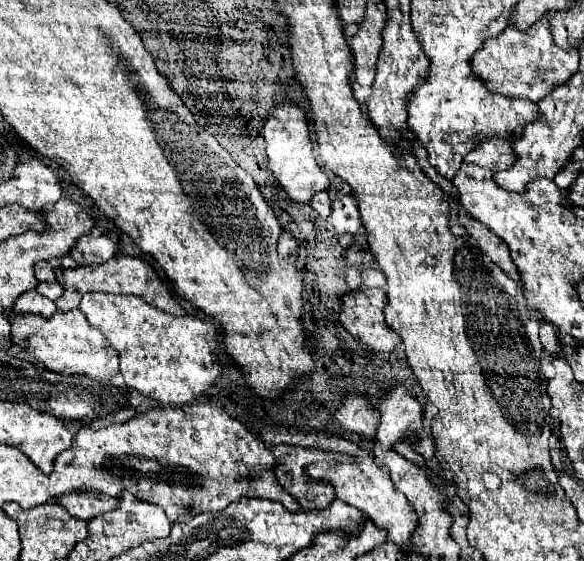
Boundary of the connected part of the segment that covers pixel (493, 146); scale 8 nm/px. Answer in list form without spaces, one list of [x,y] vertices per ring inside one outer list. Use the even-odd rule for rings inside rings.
[[[491,139],[491,141],[479,143],[471,153],[467,153],[465,161],[469,165],[479,165],[483,169],[503,171],[515,165],[517,153],[509,139]]]

